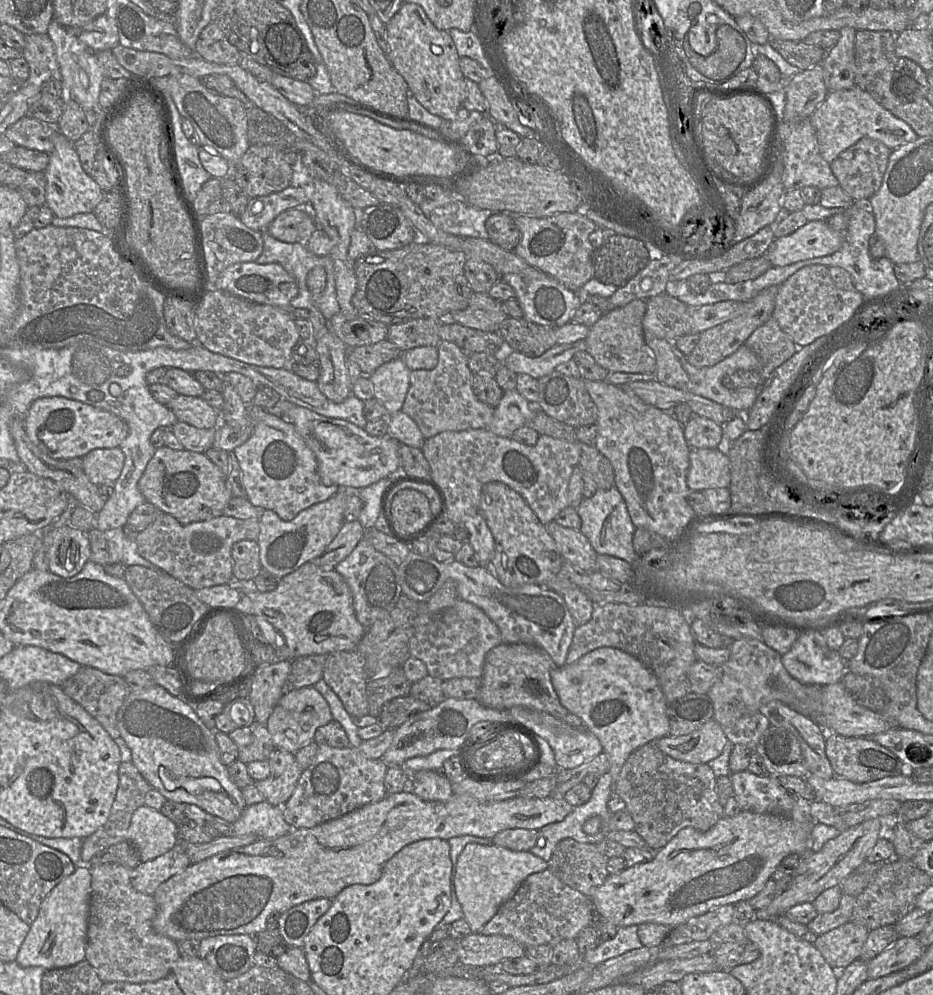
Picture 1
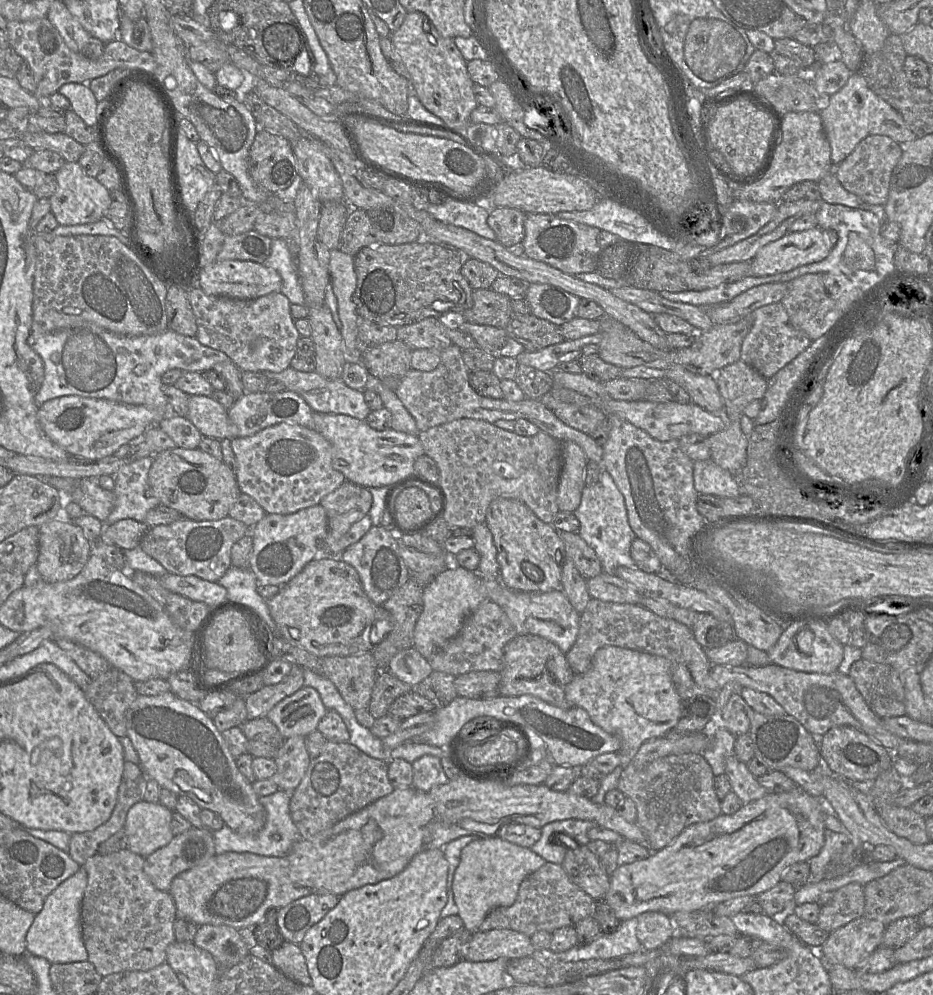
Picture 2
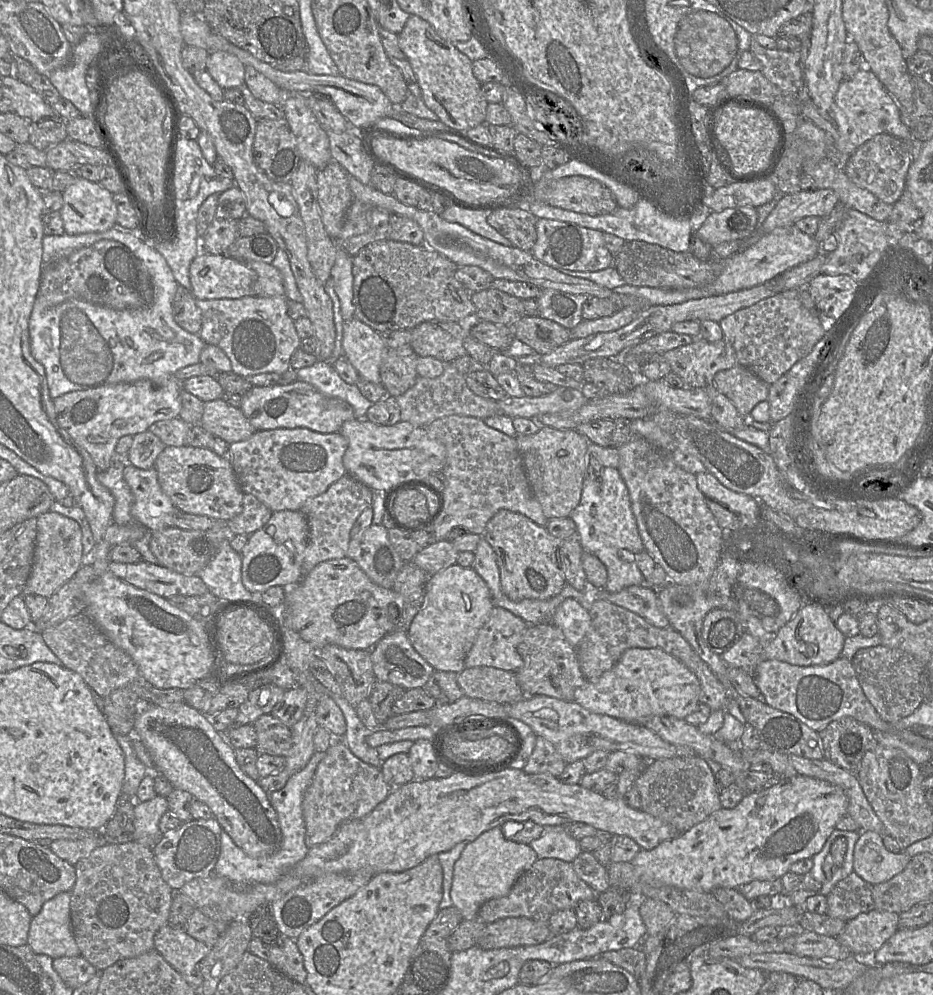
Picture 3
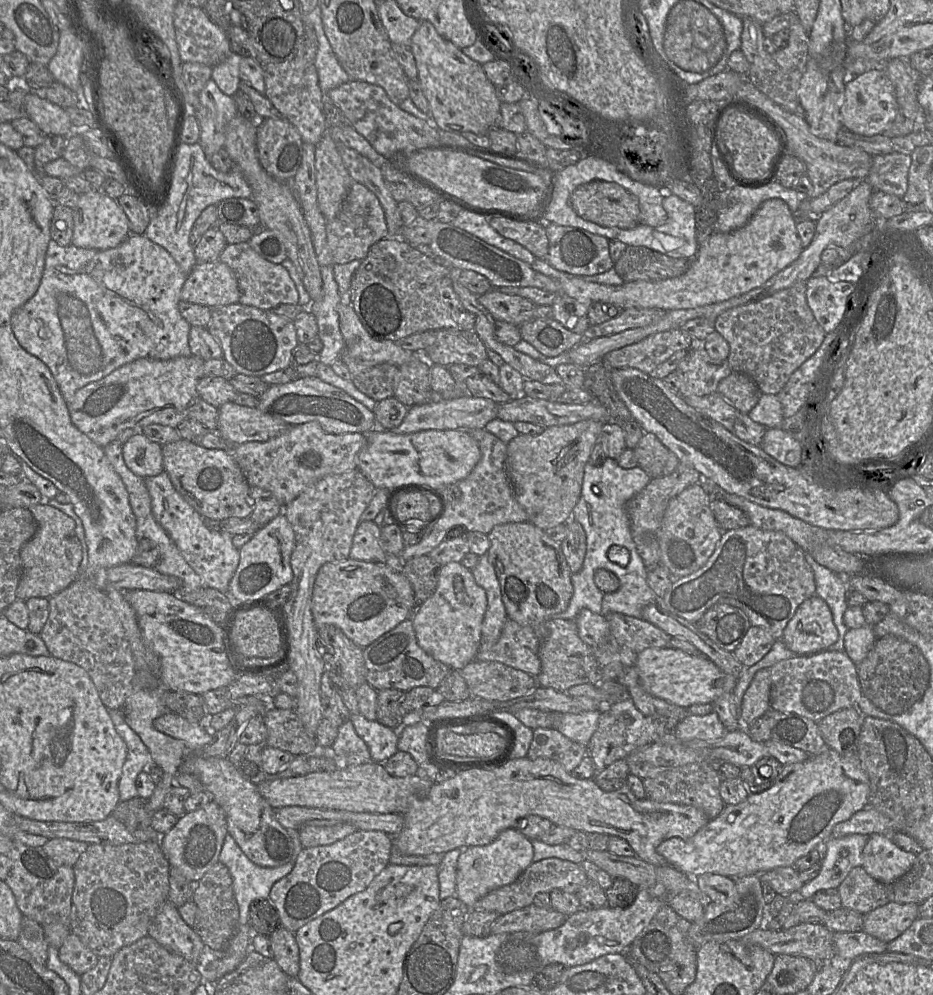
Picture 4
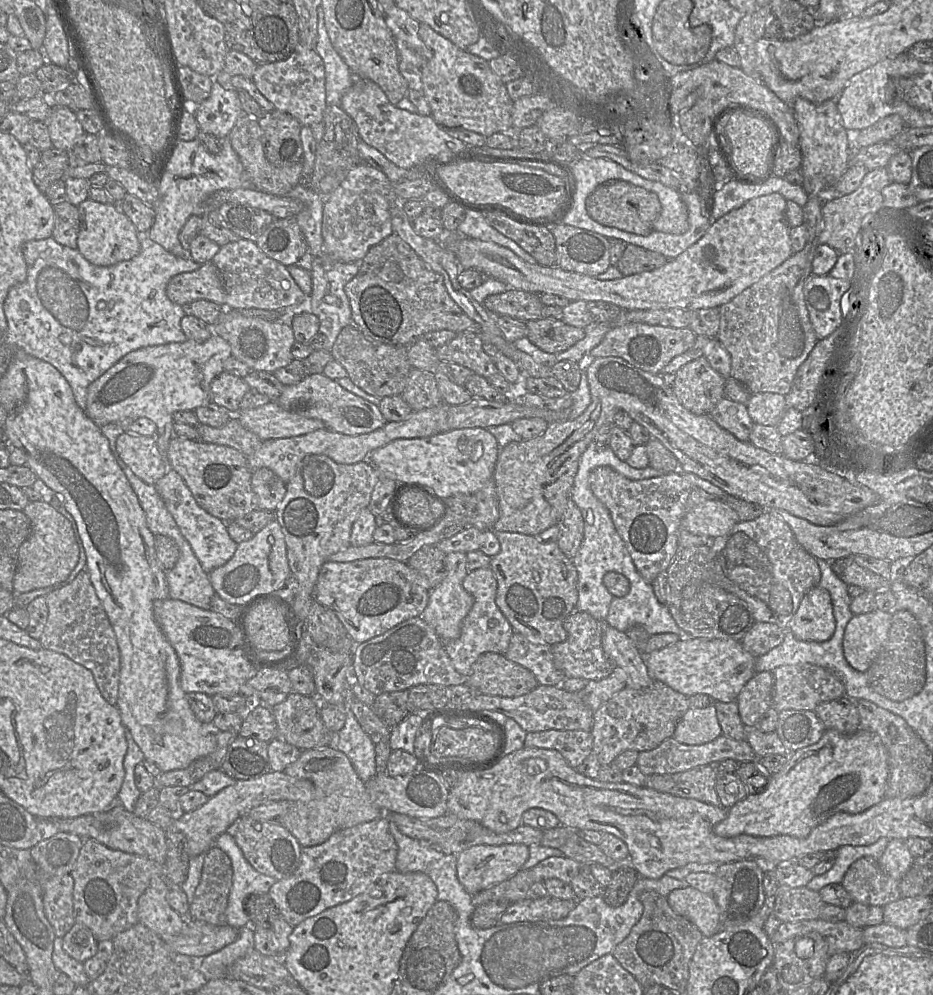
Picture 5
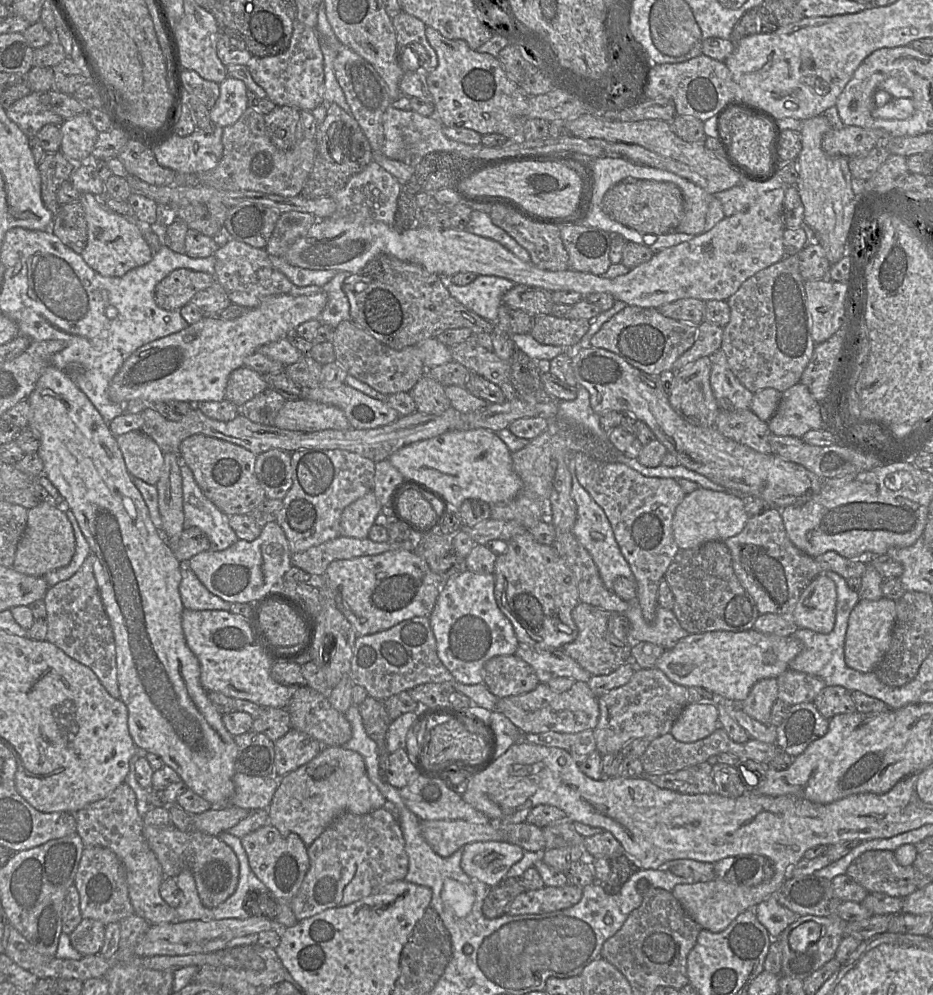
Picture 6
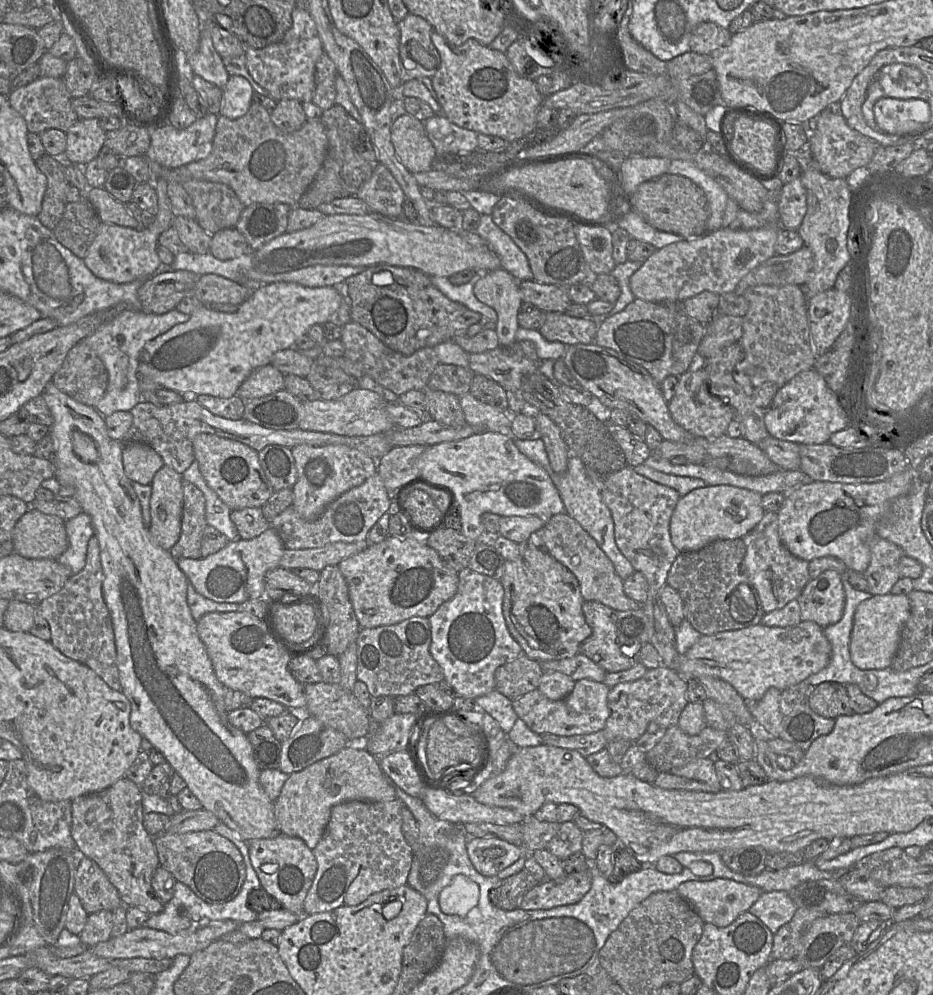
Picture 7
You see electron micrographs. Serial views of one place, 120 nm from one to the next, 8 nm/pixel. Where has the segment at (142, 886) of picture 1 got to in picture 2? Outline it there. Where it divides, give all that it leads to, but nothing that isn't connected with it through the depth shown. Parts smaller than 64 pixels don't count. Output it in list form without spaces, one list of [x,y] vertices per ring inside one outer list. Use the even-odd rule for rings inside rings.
[[[192,827],[186,832],[174,835],[166,846],[157,849],[146,857],[144,872],[158,890],[169,892],[171,882],[178,874],[205,863],[215,854],[213,832],[205,827]]]

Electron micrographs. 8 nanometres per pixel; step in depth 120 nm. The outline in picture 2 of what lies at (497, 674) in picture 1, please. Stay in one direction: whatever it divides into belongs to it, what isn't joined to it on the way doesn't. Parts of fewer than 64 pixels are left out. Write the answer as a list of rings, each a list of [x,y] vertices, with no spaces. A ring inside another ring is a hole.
[[[533,634],[517,635],[504,648],[503,667],[500,671],[499,695],[532,695],[559,707],[569,709],[574,705],[565,697],[565,687],[574,677],[566,654],[553,642]]]

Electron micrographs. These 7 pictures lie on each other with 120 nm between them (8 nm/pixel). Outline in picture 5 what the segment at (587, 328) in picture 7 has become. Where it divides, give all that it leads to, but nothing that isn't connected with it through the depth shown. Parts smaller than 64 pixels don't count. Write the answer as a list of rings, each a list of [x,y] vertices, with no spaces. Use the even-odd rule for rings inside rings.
[[[541,318],[527,322],[527,338],[547,353],[567,350],[585,336],[585,329],[566,324],[563,320]]]

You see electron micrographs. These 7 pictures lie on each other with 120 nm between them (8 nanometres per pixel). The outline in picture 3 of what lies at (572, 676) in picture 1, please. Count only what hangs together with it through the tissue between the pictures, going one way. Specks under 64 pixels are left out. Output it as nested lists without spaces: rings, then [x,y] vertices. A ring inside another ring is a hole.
[[[629,648],[608,671],[598,679],[589,680],[574,690],[574,701],[587,710],[644,725],[653,716],[673,716],[684,719],[699,705],[700,682],[697,676],[674,656],[660,648]]]

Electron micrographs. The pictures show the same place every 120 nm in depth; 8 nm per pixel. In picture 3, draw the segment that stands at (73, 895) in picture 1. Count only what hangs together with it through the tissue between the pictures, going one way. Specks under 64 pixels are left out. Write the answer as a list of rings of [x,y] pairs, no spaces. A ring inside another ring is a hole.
[[[70,891],[61,892],[46,901],[41,911],[32,918],[27,944],[36,955],[45,954],[53,959],[64,956],[74,957],[81,955],[72,932],[70,899]]]

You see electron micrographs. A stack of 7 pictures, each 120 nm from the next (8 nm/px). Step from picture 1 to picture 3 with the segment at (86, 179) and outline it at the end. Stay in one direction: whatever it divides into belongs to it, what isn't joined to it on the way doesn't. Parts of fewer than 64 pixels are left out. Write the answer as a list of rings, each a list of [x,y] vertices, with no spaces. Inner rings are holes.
[[[77,175],[62,192],[62,197],[63,206],[59,212],[66,234],[104,232],[116,225],[113,194],[99,183]]]

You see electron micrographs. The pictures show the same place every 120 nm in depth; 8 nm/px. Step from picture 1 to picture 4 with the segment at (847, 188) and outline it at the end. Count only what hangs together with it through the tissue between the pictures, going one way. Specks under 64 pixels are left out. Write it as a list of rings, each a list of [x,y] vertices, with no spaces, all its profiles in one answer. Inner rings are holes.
[[[891,153],[873,157],[866,181],[874,191],[882,191],[900,198],[908,190],[908,174],[912,163],[907,153]]]

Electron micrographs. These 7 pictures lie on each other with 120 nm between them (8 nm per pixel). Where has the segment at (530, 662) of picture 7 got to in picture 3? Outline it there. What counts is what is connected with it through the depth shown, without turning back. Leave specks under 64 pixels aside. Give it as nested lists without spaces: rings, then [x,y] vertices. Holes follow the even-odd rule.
[[[491,666],[465,668],[457,681],[464,695],[472,698],[511,704],[526,697],[515,672]]]

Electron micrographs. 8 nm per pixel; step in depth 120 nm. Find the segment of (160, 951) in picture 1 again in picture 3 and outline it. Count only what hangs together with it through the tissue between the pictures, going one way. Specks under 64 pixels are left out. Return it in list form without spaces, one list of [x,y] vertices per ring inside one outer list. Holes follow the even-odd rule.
[[[136,841],[102,844],[75,864],[76,880],[71,890],[72,932],[81,955],[99,972],[119,960],[137,957],[154,949],[154,936],[168,923],[175,891],[164,881],[153,847]]]

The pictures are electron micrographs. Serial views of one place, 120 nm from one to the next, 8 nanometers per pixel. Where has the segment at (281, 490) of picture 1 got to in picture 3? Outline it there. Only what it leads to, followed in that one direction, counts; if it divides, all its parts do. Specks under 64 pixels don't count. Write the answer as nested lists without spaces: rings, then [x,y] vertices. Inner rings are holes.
[[[308,428],[262,430],[246,440],[230,444],[231,465],[244,493],[254,495],[273,512],[300,510],[308,500],[346,475],[342,459],[347,448],[348,440],[340,432],[322,434]]]

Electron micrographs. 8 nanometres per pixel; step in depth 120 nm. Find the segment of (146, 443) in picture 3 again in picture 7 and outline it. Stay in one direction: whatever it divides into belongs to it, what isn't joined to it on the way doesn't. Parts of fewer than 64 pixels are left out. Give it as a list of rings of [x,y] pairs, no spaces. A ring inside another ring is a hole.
[[[123,442],[122,462],[126,476],[142,485],[150,485],[164,465],[162,457],[154,449],[141,442]]]

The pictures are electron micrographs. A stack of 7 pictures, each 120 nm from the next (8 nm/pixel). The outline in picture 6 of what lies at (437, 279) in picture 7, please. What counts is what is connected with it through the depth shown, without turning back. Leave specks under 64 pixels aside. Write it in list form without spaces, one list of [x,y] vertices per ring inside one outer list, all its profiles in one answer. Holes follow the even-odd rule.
[[[479,275],[468,285],[457,286],[446,281],[450,295],[469,310],[485,320],[494,323],[498,317],[498,309],[502,305],[503,295],[516,284],[506,278]]]

